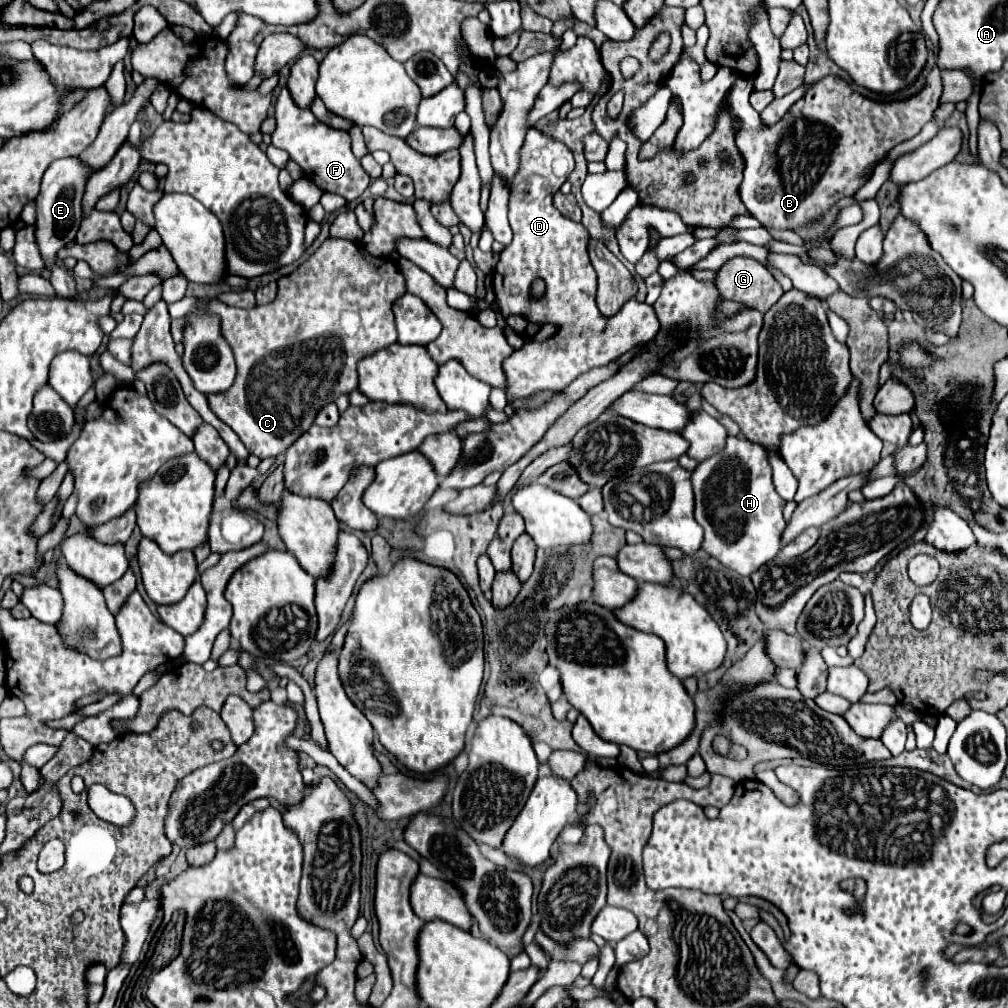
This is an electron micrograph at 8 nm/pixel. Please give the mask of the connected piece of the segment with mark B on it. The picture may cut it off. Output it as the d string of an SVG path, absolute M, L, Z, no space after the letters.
M933 66L925 86L905 98L905 100L871 100L859 94L847 80L839 76L825 76L823 80L815 82L801 100L797 100L789 112L775 124L763 124L761 114L751 106L749 96L753 92L753 78L739 76L731 88L731 110L739 118L739 132L737 132L737 148L745 158L745 172L741 184L741 196L747 210L765 226L773 230L801 230L813 226L821 214L825 214L835 202L845 196L853 196L865 180L861 174L875 164L883 154L887 154L893 146L913 138L921 132L921 128L933 118L933 110L939 106L941 96L941 76L939 66Z

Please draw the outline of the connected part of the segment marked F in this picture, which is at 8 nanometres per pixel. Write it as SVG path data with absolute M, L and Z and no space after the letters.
M287 86L279 90L279 96L275 100L275 118L277 128L271 134L271 144L285 150L291 160L301 166L307 178L317 182L325 192L335 192L345 200L355 200L367 190L371 178L351 152L349 134L345 130L335 130L325 122L319 122L309 108L299 108L291 98Z

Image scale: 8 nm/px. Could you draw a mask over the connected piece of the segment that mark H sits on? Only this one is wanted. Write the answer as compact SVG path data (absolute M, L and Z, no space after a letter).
M727 438L727 448L719 456L711 456L693 470L693 490L695 490L695 520L705 530L703 550L717 558L723 566L739 572L741 576L751 576L763 564L777 556L781 546L781 534L785 530L783 506L785 500L777 494L773 486L773 472L763 446L749 442L745 438Z

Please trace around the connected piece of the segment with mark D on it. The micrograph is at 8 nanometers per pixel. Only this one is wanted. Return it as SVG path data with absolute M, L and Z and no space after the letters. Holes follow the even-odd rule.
M529 128L525 142L519 152L519 170L511 184L511 198L509 198L509 224L513 228L513 242L501 252L501 260L495 268L495 302L503 318L511 315L525 316L529 322L555 322L559 324L557 330L557 350L547 350L547 354L513 354L503 362L503 370L507 376L507 392L509 398L523 398L533 394L535 390L561 390L567 388L575 378L583 372L609 364L615 356L631 350L637 344L651 342L659 332L659 320L655 316L653 306L641 304L635 298L629 300L615 316L603 316L595 304L595 290L597 290L597 276L591 266L587 250L589 233L583 224L575 224L573 220L565 218L555 206L553 196L565 182L565 178L573 172L575 160L571 150L559 142L549 138L537 128ZM535 278L545 280L545 296L541 300L531 300L529 288Z

